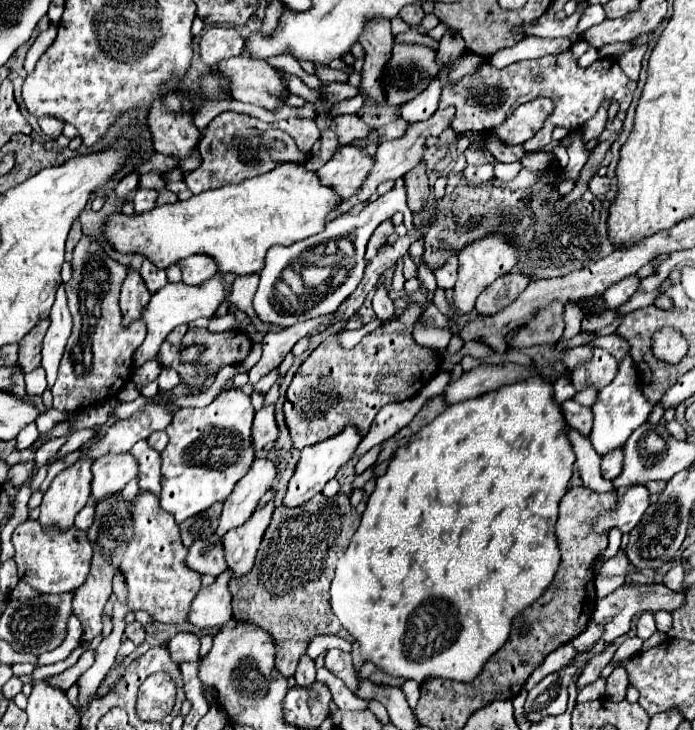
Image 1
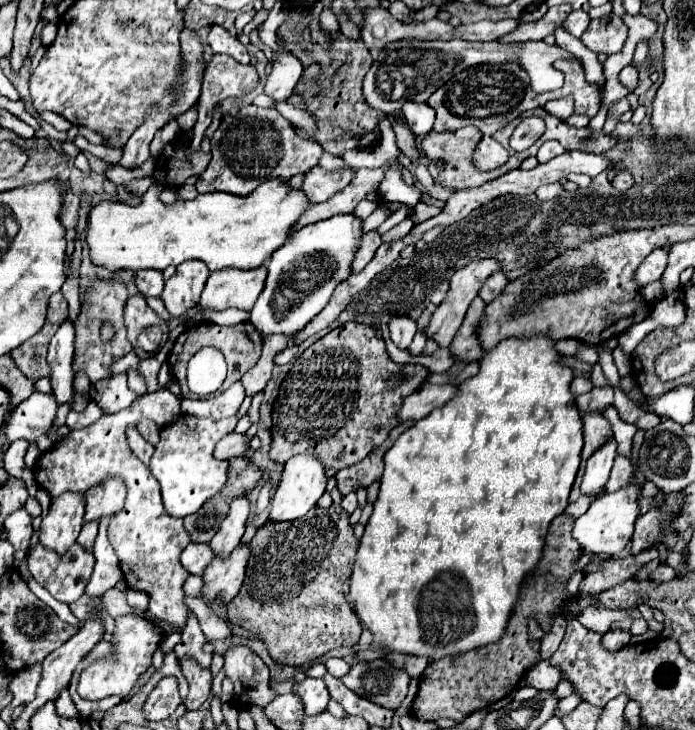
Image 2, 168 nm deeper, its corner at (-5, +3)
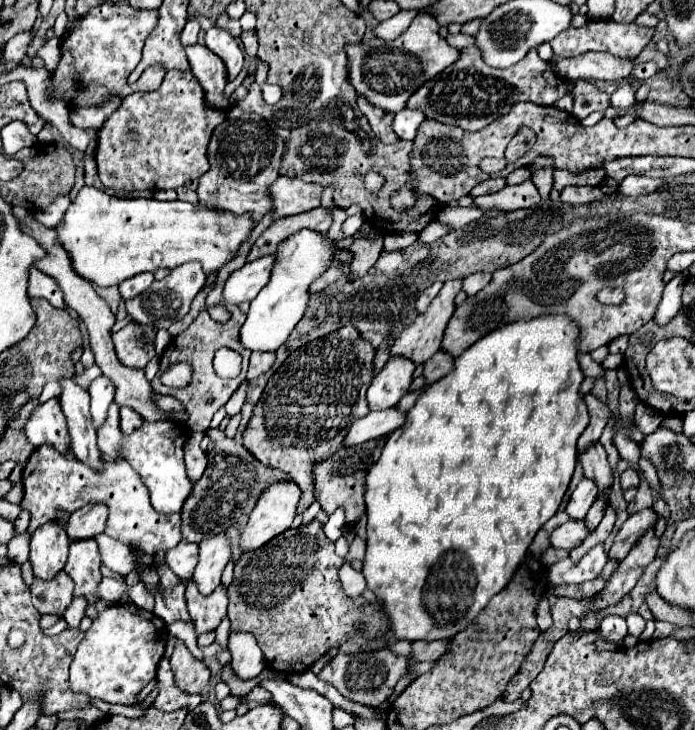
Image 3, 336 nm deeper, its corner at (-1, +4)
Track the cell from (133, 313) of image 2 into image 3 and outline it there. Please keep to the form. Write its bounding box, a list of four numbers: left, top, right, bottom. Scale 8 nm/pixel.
[113,321,155,367]

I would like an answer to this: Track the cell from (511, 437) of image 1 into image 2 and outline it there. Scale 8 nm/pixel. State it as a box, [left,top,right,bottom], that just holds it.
[351,336,583,660]

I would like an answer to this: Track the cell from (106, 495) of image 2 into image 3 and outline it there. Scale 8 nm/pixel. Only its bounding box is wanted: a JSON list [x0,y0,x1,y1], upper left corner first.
[65,505,107,539]

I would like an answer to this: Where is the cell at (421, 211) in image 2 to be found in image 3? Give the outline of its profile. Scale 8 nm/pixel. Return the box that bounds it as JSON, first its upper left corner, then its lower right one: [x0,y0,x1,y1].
[473,179,541,213]

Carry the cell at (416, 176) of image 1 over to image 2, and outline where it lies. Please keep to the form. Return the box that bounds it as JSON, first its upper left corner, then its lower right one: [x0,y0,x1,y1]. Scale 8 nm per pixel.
[391,120,419,160]

